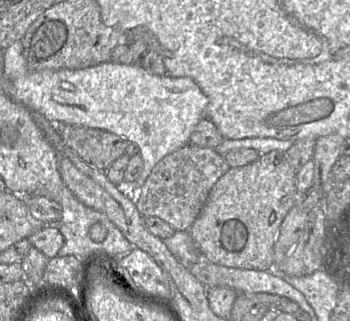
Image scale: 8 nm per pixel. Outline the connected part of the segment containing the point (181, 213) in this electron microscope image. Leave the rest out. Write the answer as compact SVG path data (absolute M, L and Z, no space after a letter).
M190 143L162 158L153 168L142 188L137 192L135 204L143 216L155 216L169 223L175 231L188 230L200 214L213 185L230 169L224 156L215 149L198 147Z

